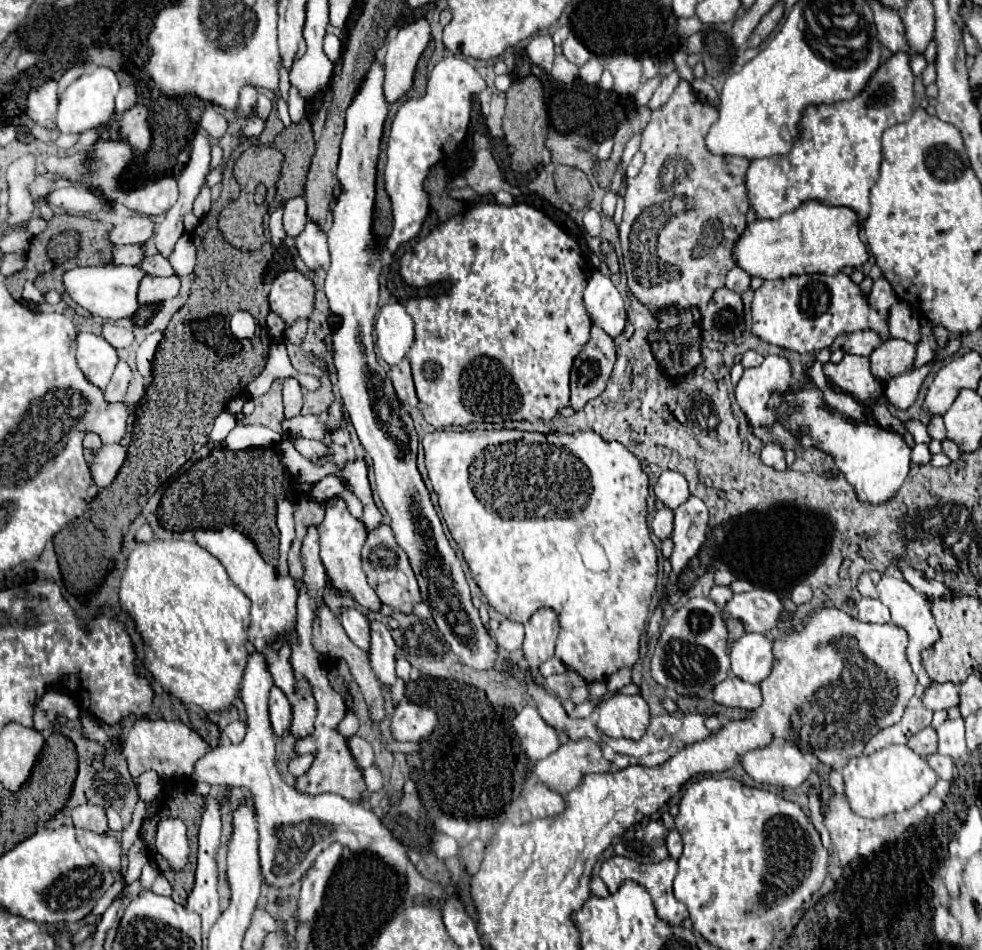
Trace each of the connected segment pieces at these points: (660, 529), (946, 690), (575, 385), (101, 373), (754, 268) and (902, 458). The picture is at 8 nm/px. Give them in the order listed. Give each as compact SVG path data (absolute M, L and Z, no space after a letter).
M662 506L662 508L656 512L654 520L652 520L652 532L654 532L660 540L666 540L666 538L670 538L670 534L672 534L672 522L674 522L672 510L666 508L666 506Z
M932 684L924 692L924 706L930 710L950 710L958 706L958 684Z
M592 326L592 338L574 358L570 374L570 406L580 410L586 402L598 398L612 374L616 362L616 346L610 334L602 328Z
M80 332L76 342L78 342L76 362L80 370L92 384L104 390L118 364L116 350L102 336L92 332Z
M808 200L776 220L754 220L748 224L734 246L734 260L750 276L764 280L818 272L834 276L844 268L860 268L868 262L868 248L860 238L860 230L858 214L852 208Z
M812 382L800 392L792 390L790 394L786 394L786 402L790 404L790 410L786 416L782 416L782 420L786 420L792 430L808 430L808 434L802 438L802 446L816 444L818 448L834 456L840 472L854 486L862 502L880 504L896 494L896 490L908 476L912 452L896 432L880 426L850 424L840 412L830 412L828 408L824 408L822 392Z

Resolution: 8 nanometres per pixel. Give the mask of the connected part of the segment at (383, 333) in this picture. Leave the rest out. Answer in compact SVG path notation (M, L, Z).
M390 300L376 320L376 346L386 364L396 366L414 344L414 320L404 304Z

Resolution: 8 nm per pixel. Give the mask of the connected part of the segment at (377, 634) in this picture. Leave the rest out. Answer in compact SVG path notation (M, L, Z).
M370 622L372 628L372 648L370 648L370 662L374 674L380 682L388 688L394 686L398 680L396 676L396 644L390 636L390 630L382 622Z

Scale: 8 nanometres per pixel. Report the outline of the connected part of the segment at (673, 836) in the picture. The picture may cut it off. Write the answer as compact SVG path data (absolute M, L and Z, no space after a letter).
M670 830L668 838L666 838L666 846L672 858L680 858L682 856L682 836L678 834L678 830Z

